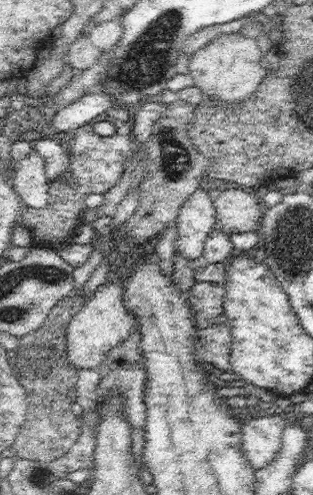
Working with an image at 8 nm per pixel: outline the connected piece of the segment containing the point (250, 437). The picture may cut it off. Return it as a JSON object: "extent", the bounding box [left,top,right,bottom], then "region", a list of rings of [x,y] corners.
{"extent":[241,414,287,469],"region":[[[259,414],[243,422],[241,449],[253,469],[264,468],[275,459],[286,426],[287,422],[280,416],[263,417]]]}

